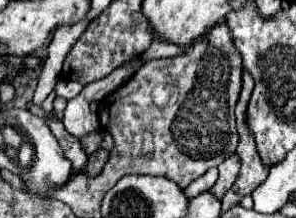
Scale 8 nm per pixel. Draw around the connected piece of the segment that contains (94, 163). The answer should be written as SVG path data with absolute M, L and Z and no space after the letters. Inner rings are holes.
M96 150L94 154L88 156L88 170L86 176L98 176L108 162L108 150Z

